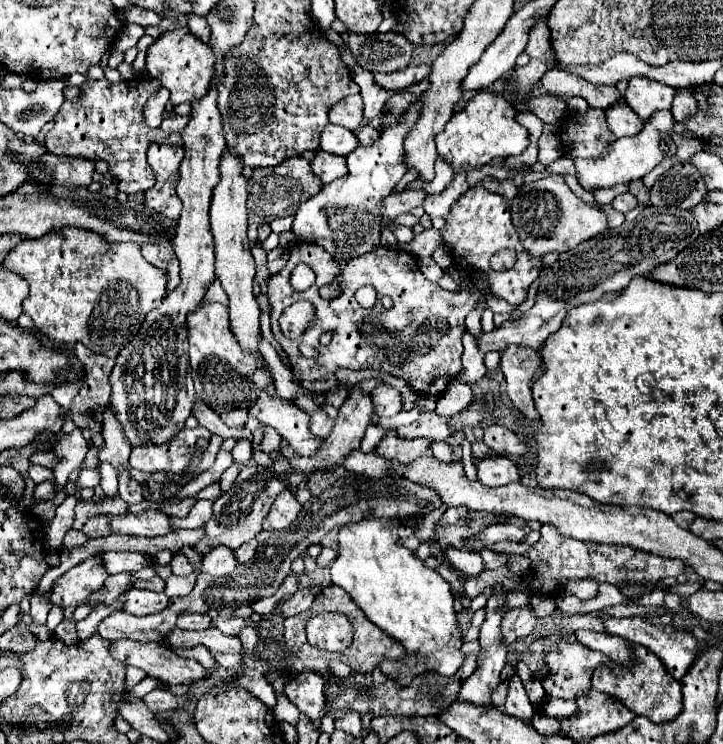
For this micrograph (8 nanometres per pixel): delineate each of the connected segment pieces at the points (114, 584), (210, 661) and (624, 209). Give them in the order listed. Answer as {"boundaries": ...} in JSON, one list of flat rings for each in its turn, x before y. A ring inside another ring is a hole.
{"boundaries":[[[126,573,110,575,110,579,106,579,106,585,102,587,102,591,96,591,94,595,90,595,90,599,98,599,104,605,110,605,124,591,128,581,130,581,130,575,126,575]],[[198,645,191,649,177,649,175,650,175,653,184,658,192,658,197,660,201,665,204,665,204,667,206,667,206,669,208,669,209,671,218,667,216,660,212,657,209,650,203,645]],[[622,193,622,195,618,195,618,197,614,197,614,201,612,201,612,207,616,209,616,211,620,211,620,213,628,213,630,209,634,209,638,203,636,203,636,197,632,195,632,193]]]}

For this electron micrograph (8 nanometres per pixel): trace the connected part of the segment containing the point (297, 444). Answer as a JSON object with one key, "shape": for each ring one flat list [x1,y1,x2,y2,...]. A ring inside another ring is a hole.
{"shape":[[260,395,248,413,262,425,274,427,298,455,310,455,320,443,308,431,308,415,296,405,284,403,278,395]]}

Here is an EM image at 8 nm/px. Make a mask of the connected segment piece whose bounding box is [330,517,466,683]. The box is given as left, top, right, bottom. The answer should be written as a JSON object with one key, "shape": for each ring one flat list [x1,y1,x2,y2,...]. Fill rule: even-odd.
{"shape":[[370,517,342,527,338,533,338,557,330,567,332,583,342,587,378,629,406,649,408,677,388,678,403,683,428,671,450,677,466,659,450,585,434,569,428,569,424,561,416,559,410,549,396,545,396,533,398,521,390,519]]}

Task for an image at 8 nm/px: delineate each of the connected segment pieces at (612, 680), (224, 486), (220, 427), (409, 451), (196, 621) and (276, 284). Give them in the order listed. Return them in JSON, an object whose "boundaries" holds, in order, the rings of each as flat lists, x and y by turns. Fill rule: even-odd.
{"boundaries":[[[634,645,634,651,638,651,638,659,642,659,638,667,624,667,624,669,622,667,614,667,614,669,598,667,598,671,594,671,592,675,592,687,600,693,606,693,618,699,626,709,634,711,636,715,648,717,652,723,672,721,682,711,680,683,670,677,670,673,666,671,662,661,654,653,638,645]],[[235,461,232,463,232,465,224,471,222,474,219,483,221,486,222,494,227,492,230,488,231,485,234,483,236,480,238,473,240,472,240,468,242,467,242,464,236,463]],[[196,401,194,403,194,417,198,419,198,423,202,427,206,427,212,435,218,435,222,439,236,439,236,441,242,441,242,439,248,439,252,443,252,433,248,427,242,427,242,429,230,429,222,423,220,415,214,413,210,407,206,407,206,403,202,401]],[[390,429,378,443,376,455,380,455,382,459,392,459,402,465,408,465,418,457,430,457,432,455,430,445,432,445,430,439,424,439,424,437,400,439,396,429]],[[180,615,176,625,178,629,184,629,184,631,204,631,210,627,210,617,208,615]],[[296,243,290,249,290,259,286,267,268,279,268,301,272,305,270,317,272,317,272,333,278,339,278,343,288,353,290,369,294,377,300,381,302,389,310,393,326,393,334,387,338,387,338,381,334,377,338,367,346,369,382,369,384,373,390,373,394,377,404,379,416,393,422,393,424,397,438,397,446,389,446,385,458,377,462,369,462,333,464,333,464,317,478,305,484,303,482,291,476,287,476,283,470,283,468,287,460,287,460,291,444,291,436,283,430,283,422,271,418,269,417,258,400,249,386,249,378,247,370,255,362,255,362,259,352,259,350,267,346,271,338,271,338,263,322,251,322,247,314,243],[298,263,308,263,316,273,316,283,306,291,294,291,290,285,290,273,292,267],[340,275,342,279,342,295,330,301,324,301,318,295,320,285,332,283],[362,285,374,285,378,291,378,301,372,309,364,309,354,299,354,293],[382,297,392,299,392,307,386,309,382,303],[306,299,314,305,316,315,310,321,308,329,304,331,304,343,312,345,318,351,318,357,306,359,298,351,300,339,284,339,278,317,280,313,290,307,292,301],[320,329,334,329,334,339,330,345,322,347,318,337]]]}

